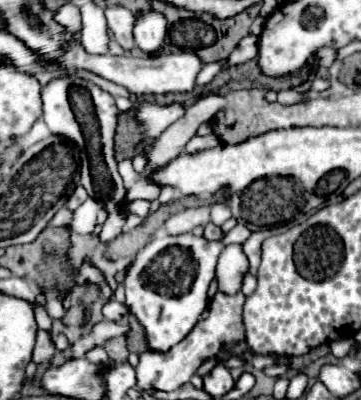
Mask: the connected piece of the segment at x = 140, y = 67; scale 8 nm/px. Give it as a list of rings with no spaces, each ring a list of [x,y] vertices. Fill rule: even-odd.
[[[71,44],[67,54],[61,60],[63,68],[85,68],[91,70],[115,84],[125,86],[131,94],[165,94],[165,92],[191,92],[195,86],[195,78],[205,66],[195,52],[179,52],[179,54],[165,54],[165,56],[147,56],[147,58],[133,58],[133,56],[89,56],[83,52],[79,44]]]

